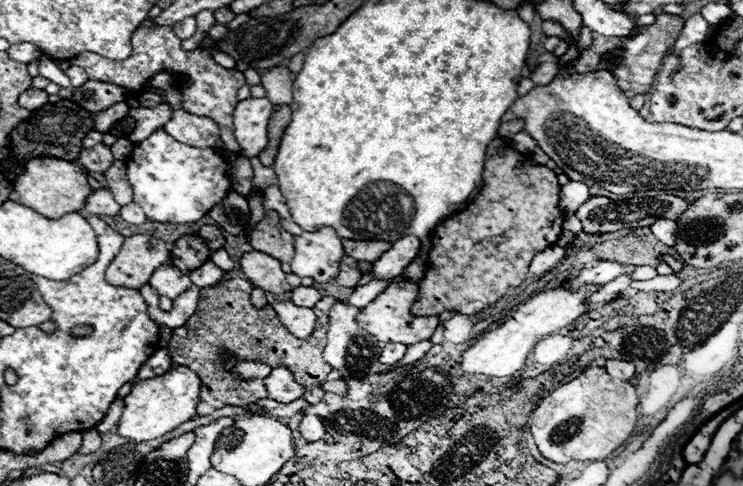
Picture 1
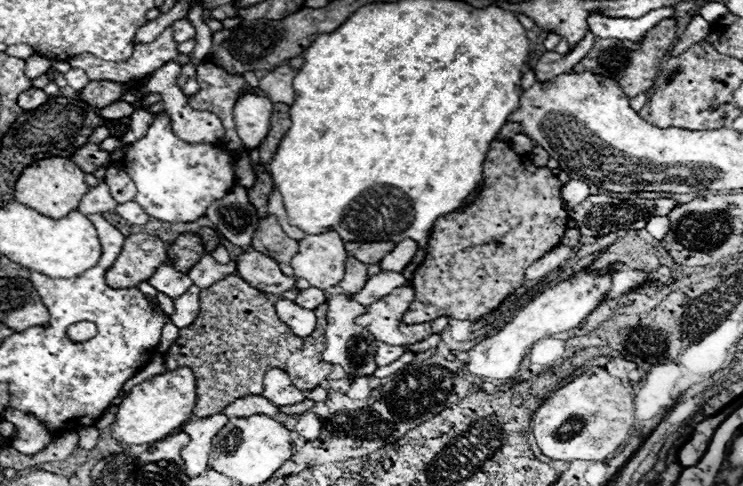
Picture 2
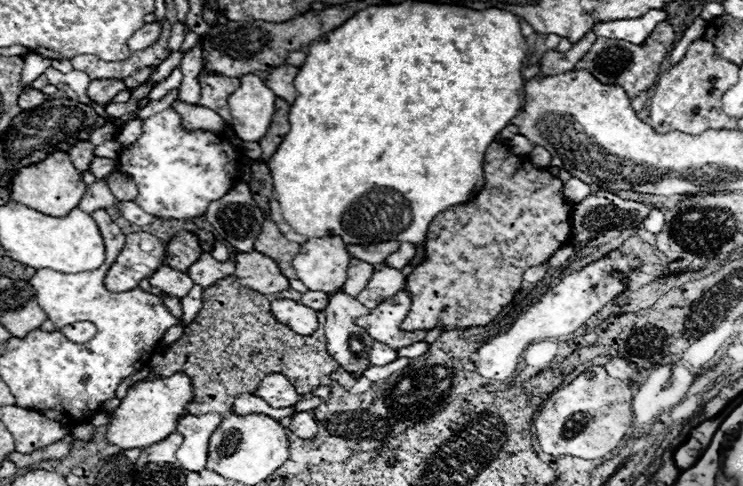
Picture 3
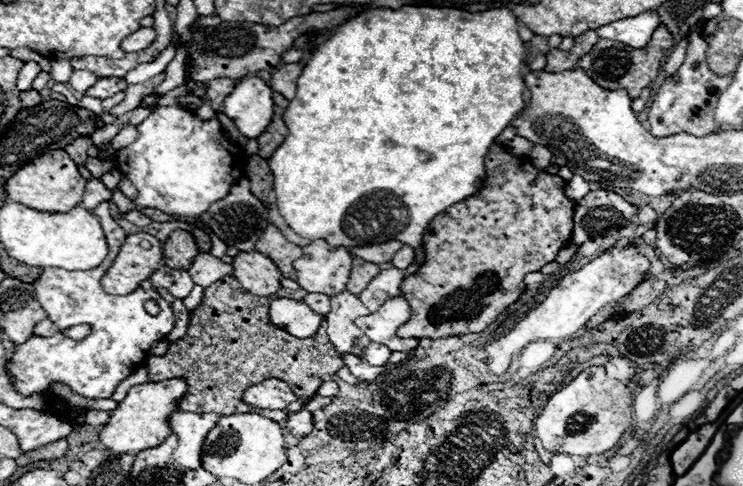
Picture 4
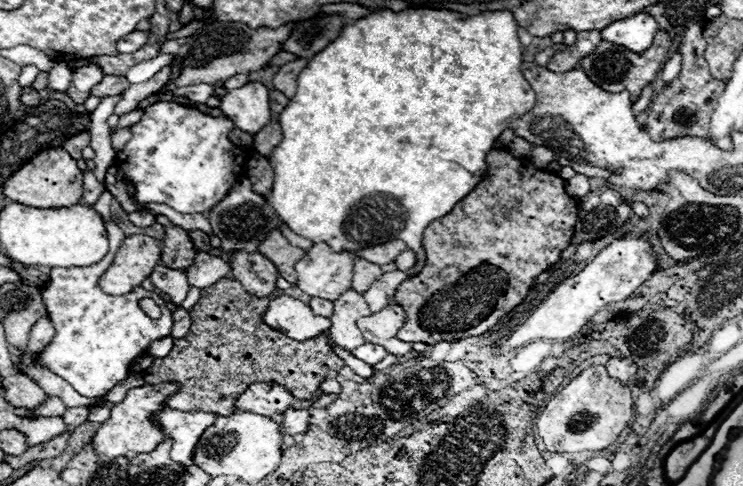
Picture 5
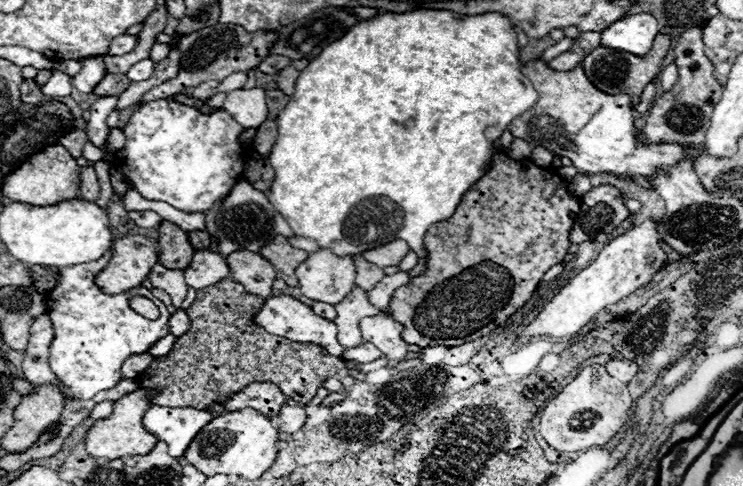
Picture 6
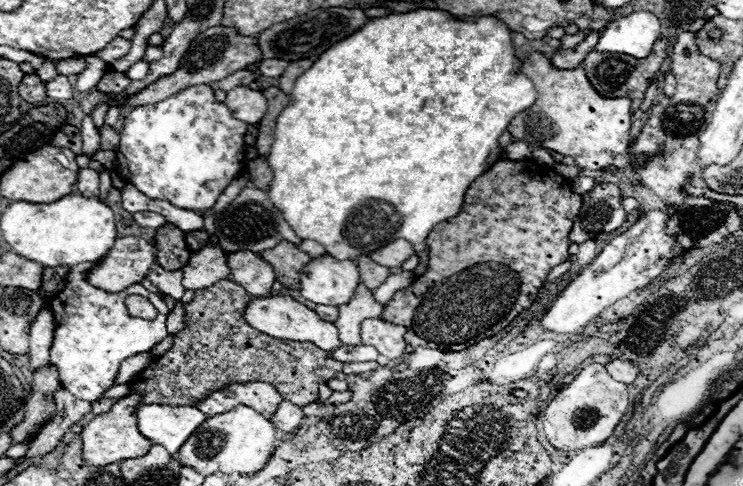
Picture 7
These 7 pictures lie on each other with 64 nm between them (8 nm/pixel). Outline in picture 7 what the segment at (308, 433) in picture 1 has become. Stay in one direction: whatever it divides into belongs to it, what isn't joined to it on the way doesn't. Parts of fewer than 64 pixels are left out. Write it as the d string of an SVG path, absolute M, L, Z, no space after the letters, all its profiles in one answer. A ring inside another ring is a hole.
M282 400L270 420L276 426L276 430L294 432L300 426L302 418L304 418L304 414L302 414L302 408L300 406L296 406L296 404L288 402L288 400Z

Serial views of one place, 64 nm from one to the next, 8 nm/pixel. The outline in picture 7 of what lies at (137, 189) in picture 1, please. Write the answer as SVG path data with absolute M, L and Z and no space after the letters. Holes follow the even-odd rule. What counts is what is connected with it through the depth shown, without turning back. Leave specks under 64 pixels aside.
M210 84L190 86L174 96L136 106L124 116L120 130L120 146L116 148L116 158L122 168L128 170L128 180L152 200L168 200L170 204L194 212L210 210L222 190L242 172L244 166L244 134L248 124L236 120L224 102L216 102Z

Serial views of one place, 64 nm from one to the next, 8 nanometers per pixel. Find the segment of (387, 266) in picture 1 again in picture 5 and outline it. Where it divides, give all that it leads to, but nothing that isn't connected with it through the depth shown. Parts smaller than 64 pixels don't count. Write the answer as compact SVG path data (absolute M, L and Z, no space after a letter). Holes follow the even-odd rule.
M404 250L398 258L396 258L396 266L398 266L398 270L410 270L412 266L416 264L416 254L412 252L412 250Z

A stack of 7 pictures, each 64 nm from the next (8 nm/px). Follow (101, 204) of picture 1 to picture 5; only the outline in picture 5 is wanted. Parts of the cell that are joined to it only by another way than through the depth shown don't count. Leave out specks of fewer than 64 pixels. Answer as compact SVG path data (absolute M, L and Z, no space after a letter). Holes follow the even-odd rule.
M86 170L86 172L84 172L84 192L82 192L82 202L92 206L92 204L100 198L102 192L104 192L104 186L96 180L94 172L92 172L92 170Z

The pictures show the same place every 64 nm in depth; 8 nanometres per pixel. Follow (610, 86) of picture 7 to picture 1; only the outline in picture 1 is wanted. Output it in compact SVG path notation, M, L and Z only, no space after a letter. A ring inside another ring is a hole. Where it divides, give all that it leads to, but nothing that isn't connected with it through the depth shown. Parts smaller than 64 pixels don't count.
M660 14L660 18L656 18L656 24L648 26L648 28L642 28L642 30L636 30L632 36L628 36L624 40L594 34L592 46L582 52L574 70L578 74L608 70L618 80L618 86L626 92L628 98L632 98L636 94L646 94L654 84L654 74L658 72L658 68L662 64L662 58L666 56L668 48L674 46L682 26L684 24L682 24L680 16Z

